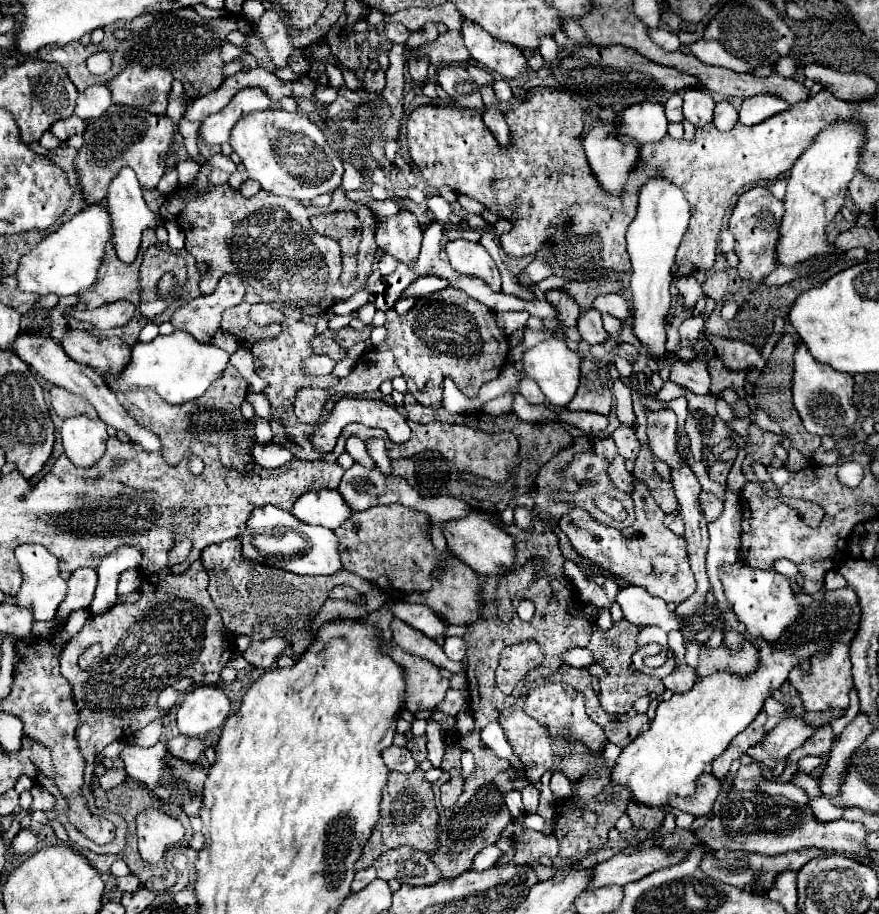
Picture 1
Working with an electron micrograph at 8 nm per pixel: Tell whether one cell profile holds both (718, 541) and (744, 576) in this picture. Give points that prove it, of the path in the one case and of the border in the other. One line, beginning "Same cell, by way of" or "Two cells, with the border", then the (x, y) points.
Two cells, with the border (732, 611), (733, 605), (725, 596), (723, 583), (720, 581), (720, 573), (724, 563), (735, 563), (741, 560)

